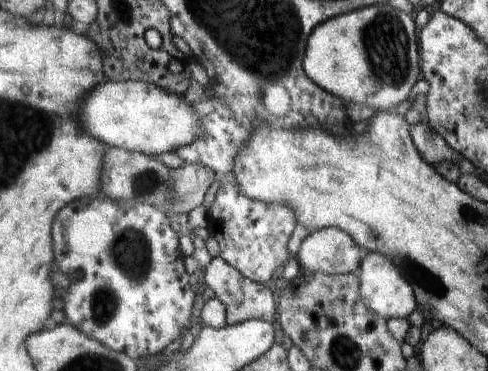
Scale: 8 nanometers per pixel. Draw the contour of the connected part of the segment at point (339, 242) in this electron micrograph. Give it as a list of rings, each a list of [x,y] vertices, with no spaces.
[[[339,228],[311,230],[300,244],[297,262],[305,272],[343,275],[358,272],[365,251]]]

